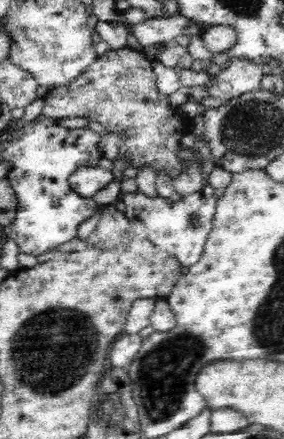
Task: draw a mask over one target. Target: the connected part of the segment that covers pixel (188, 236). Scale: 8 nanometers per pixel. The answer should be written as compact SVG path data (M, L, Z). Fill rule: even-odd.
M210 185L194 193L185 195L179 201L171 201L162 196L148 197L142 192L126 193L121 196L126 205L125 215L128 216L132 229L138 235L148 237L156 247L174 255L182 266L194 265L202 257L203 248L212 232L215 204L214 188Z

